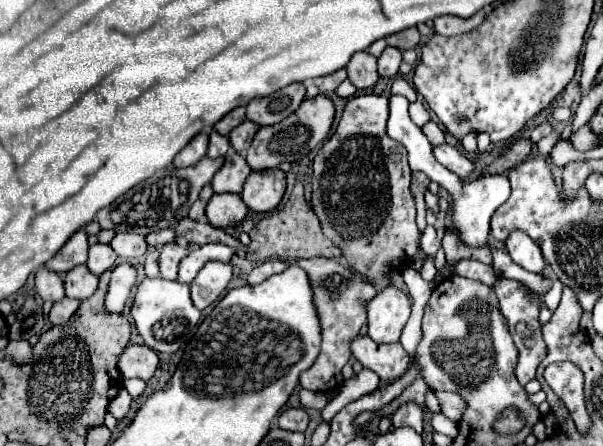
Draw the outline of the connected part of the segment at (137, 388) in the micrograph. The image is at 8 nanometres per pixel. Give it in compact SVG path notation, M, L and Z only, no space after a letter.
M139 378L124 380L123 384L132 399L138 398L146 389L146 382Z

